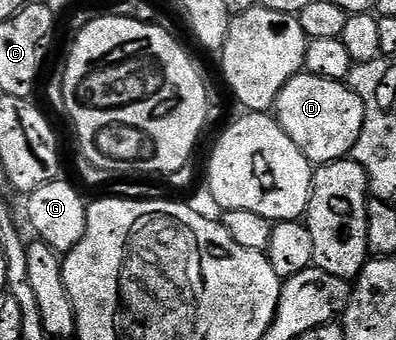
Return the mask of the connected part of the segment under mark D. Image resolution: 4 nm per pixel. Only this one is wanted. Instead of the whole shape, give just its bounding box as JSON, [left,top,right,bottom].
[276,73,366,164]

